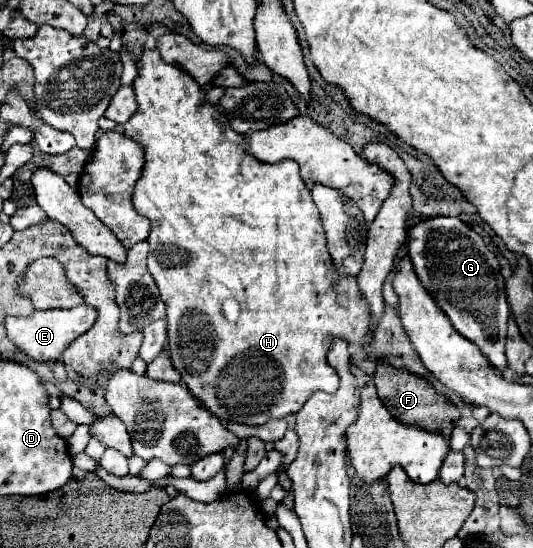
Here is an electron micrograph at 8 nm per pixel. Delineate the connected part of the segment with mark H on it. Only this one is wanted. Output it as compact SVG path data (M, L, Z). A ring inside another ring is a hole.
M142 50L140 56L140 72L134 80L134 94L138 104L138 114L134 114L124 124L124 134L130 140L136 140L144 146L144 168L140 174L140 180L134 186L132 202L136 212L146 216L152 222L152 230L148 236L150 244L150 256L148 256L148 270L154 276L162 300L168 304L166 322L168 322L168 342L170 342L170 358L174 368L182 374L182 382L190 388L190 392L204 400L208 410L222 418L224 422L238 422L238 424L266 424L272 418L284 418L288 414L298 412L304 402L316 392L336 392L338 390L338 376L334 374L334 368L326 362L326 352L334 338L342 338L344 342L358 342L358 344L370 344L372 338L370 330L370 308L366 298L360 294L358 282L354 276L340 276L332 268L332 258L328 256L324 230L320 224L320 216L316 212L316 204L310 196L310 190L306 188L304 180L300 180L299 165L291 159L275 164L260 164L254 156L248 156L244 144L248 144L246 136L232 130L228 124L228 118L220 112L218 104L206 106L206 90L202 90L196 80L184 72L178 64L168 64L162 60L162 56L156 50ZM272 280L292 280L292 284L272 284ZM228 300L236 300L240 304L240 312L228 314L224 304ZM192 316L204 316L202 322L190 322Z

